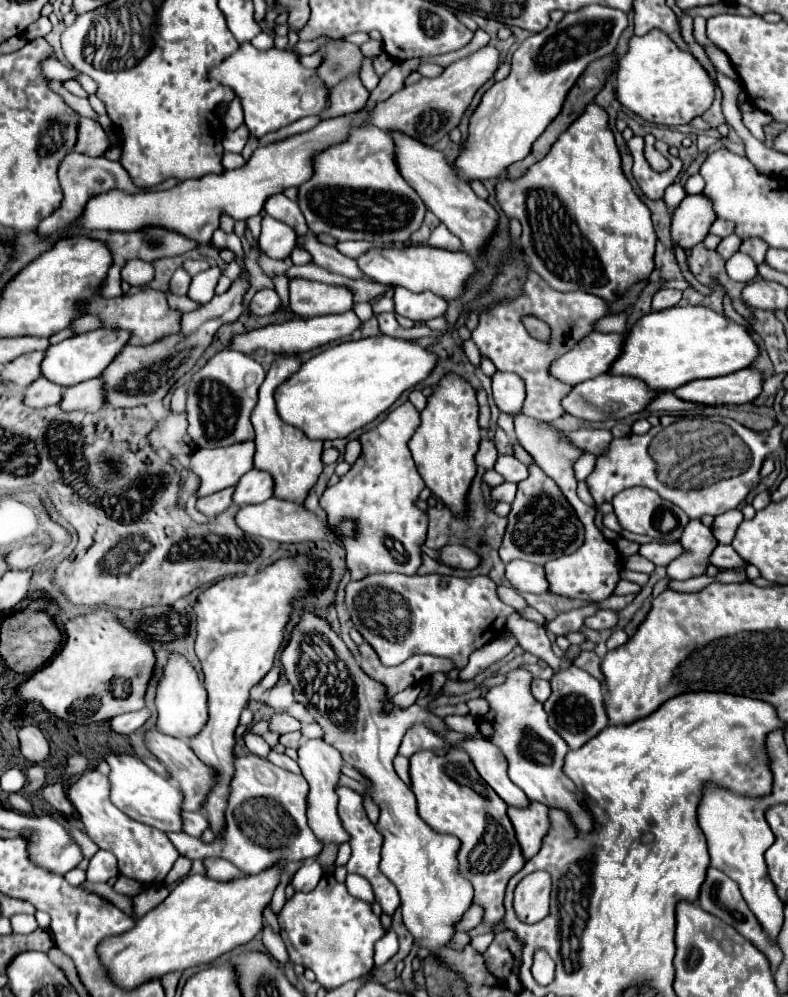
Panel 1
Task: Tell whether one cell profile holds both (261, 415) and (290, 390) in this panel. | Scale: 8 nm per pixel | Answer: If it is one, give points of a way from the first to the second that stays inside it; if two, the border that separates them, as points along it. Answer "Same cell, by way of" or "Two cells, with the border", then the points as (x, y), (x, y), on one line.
Two cells, with the border (303, 361), (301, 368), (277, 389), (275, 393), (277, 411), (284, 422), (297, 426), (301, 431), (304, 431), (308, 438), (324, 441)

